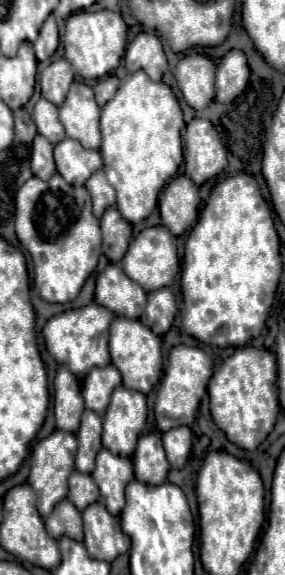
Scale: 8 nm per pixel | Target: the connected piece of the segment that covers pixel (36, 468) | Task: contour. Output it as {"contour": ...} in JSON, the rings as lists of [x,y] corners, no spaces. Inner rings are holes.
{"contour":[[[54,431],[48,437],[36,441],[32,445],[30,455],[30,477],[28,485],[38,495],[38,513],[46,519],[48,513],[54,509],[58,501],[62,501],[68,495],[68,475],[74,471],[74,455],[76,455],[76,435],[68,431]]]}

